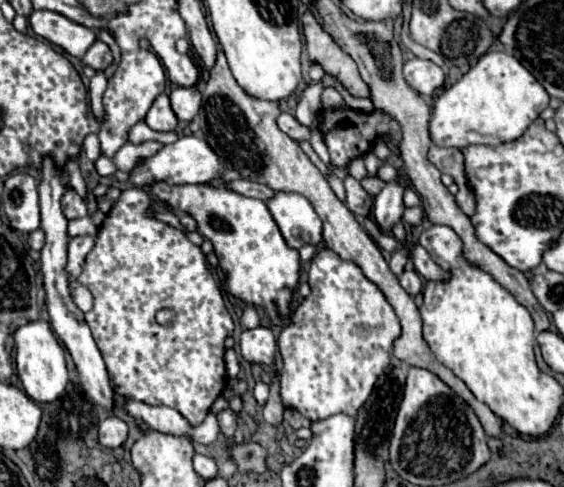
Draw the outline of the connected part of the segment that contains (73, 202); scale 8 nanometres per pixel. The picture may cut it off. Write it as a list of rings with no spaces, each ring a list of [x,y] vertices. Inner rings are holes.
[[[70,191],[66,193],[66,197],[62,197],[62,211],[66,219],[80,219],[80,217],[86,217],[88,213],[86,201],[76,191]]]

